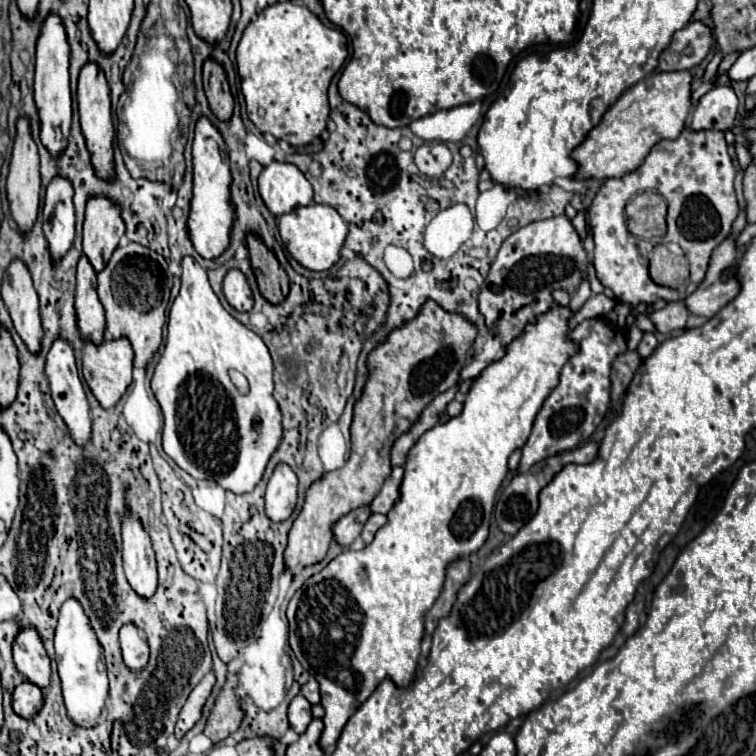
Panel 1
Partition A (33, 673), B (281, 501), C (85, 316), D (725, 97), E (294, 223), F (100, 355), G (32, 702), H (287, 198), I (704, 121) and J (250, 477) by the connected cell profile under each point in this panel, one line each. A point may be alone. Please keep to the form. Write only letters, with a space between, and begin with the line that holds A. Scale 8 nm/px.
A
B
C
D I
E
F
G
H
J

